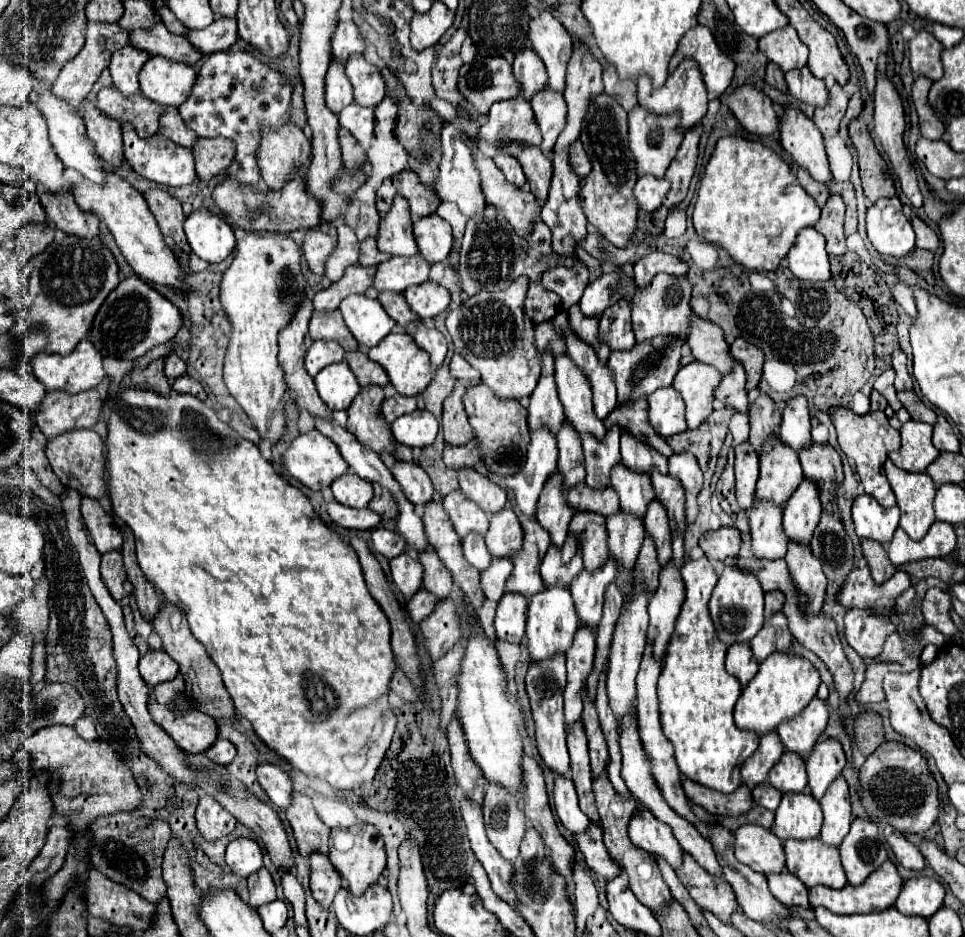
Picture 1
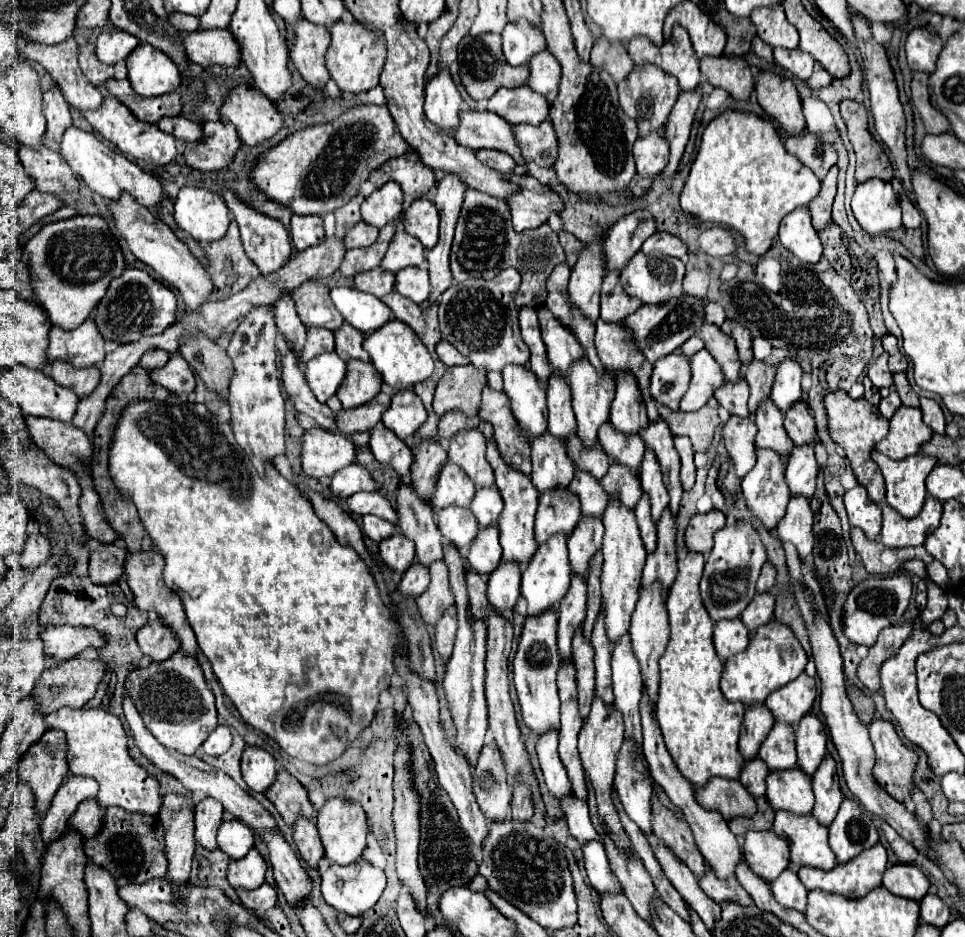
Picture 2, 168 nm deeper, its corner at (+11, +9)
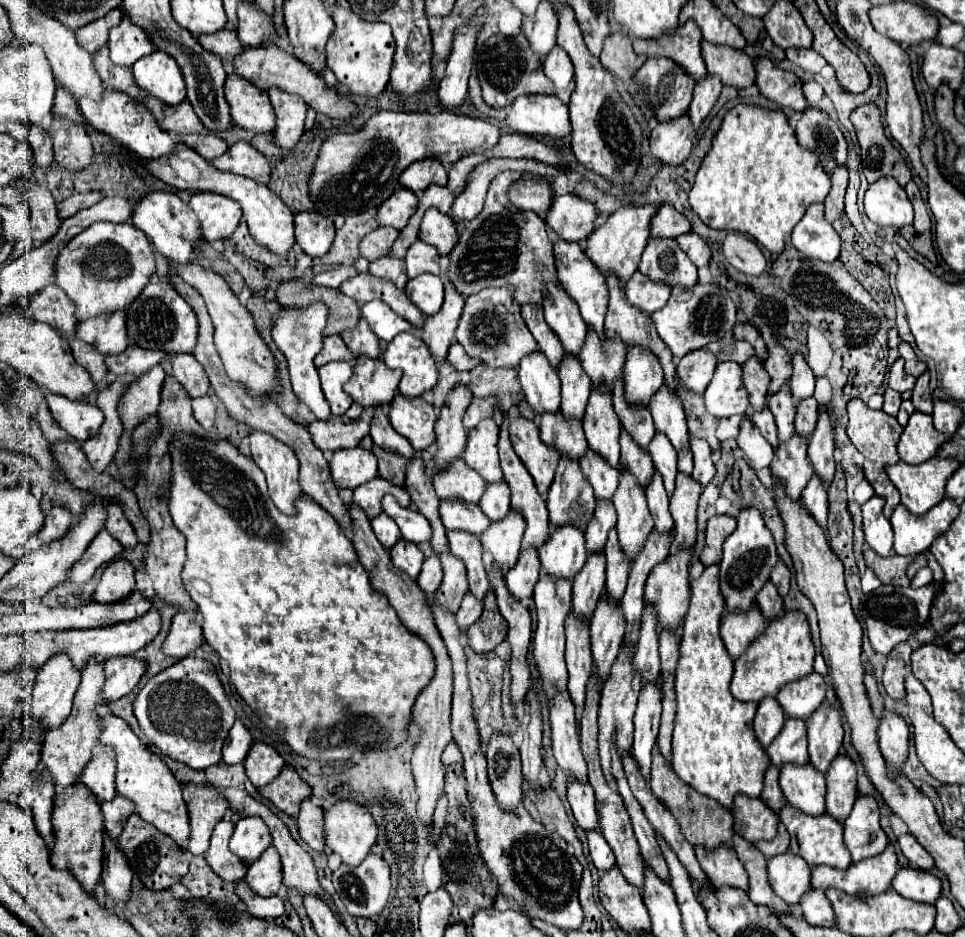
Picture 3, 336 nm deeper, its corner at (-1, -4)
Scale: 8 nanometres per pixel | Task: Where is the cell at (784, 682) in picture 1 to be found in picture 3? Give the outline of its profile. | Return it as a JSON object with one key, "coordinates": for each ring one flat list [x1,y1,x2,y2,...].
{"coordinates":[[790,611,780,619,768,623,766,633,762,633,754,645,734,661,734,677,730,691,738,701,760,703,766,697,776,697,778,691,814,671,814,645,810,639,810,627,802,613]]}

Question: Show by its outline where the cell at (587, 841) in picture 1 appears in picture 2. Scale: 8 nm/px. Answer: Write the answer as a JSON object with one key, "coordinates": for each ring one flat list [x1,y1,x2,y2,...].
{"coordinates":[[574,792,566,796,566,800,560,802,566,820,568,820,568,828,570,834,580,842,588,842,588,840,600,840,598,832,594,830,592,822,590,822,590,814,588,814,588,802,586,800,576,800]]}

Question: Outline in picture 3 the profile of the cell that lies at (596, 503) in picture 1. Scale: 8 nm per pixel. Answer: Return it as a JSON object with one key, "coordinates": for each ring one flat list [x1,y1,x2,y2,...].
{"coordinates":[[592,393,582,425,588,447,610,465,618,465,620,423,612,413,612,397,604,397,604,393]]}

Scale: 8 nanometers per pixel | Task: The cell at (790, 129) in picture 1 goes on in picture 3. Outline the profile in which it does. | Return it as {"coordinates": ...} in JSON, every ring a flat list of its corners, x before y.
{"coordinates":[[760,59,756,73,756,85,766,99,780,107,790,107,796,113,804,113,808,109,806,97,802,93,802,81,794,73,774,67,770,59]]}

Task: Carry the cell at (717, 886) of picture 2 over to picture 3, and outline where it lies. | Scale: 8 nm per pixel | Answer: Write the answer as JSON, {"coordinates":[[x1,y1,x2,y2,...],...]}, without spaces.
{"coordinates":[[726,845,716,849,716,853,704,853,704,849,696,849,696,859,716,889,734,887,748,893,746,869,738,861,736,853,728,853]]}

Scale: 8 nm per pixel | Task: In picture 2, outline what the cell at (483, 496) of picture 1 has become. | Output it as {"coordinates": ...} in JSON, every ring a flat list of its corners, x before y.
{"coordinates":[[478,428,460,432,460,436,454,436,448,446,448,458,464,468,470,480,480,488,494,484,494,472,484,456,484,448,486,440]]}

